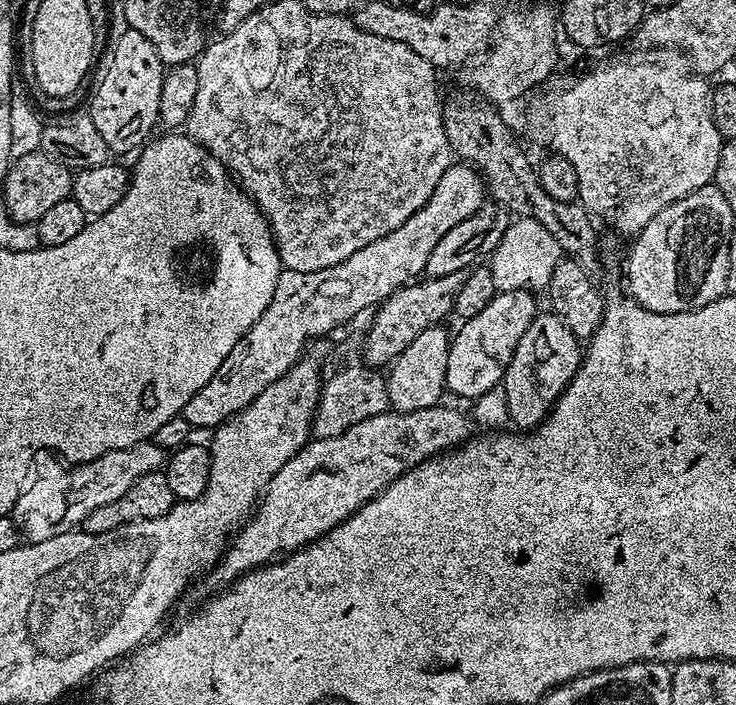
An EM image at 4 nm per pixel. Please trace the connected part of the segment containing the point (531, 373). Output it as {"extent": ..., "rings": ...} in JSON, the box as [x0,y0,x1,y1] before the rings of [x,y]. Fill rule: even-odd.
{"extent":[502,314,581,430],"rings":[[[537,314],[530,326],[526,326],[526,334],[518,338],[518,346],[514,346],[514,358],[510,358],[510,366],[506,366],[502,381],[511,423],[520,430],[531,430],[541,424],[580,368],[581,359],[581,341],[563,321],[555,314]]]}

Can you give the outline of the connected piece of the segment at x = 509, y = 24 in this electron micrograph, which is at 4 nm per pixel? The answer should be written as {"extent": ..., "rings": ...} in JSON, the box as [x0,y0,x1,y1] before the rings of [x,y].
{"extent":[472,4,560,106],"rings":[[[524,4],[509,12],[501,11],[494,39],[487,49],[488,57],[472,72],[472,84],[477,88],[473,89],[483,99],[504,106],[507,100],[516,100],[538,87],[560,60],[560,48],[556,45],[557,24],[557,13],[544,4]]]}

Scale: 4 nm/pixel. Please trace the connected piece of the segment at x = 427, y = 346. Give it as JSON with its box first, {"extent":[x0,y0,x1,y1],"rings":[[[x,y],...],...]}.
{"extent":[386,326,452,412],"rings":[[[444,326],[426,329],[396,356],[386,372],[391,411],[413,412],[435,408],[446,396],[446,362],[452,341]]]}

